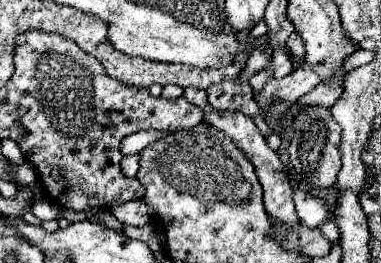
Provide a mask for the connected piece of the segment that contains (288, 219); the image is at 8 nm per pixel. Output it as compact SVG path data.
M212 110L212 112L204 112L204 118L216 126L218 130L222 130L224 134L228 134L238 146L240 150L250 158L250 162L254 164L256 168L256 176L264 188L264 206L266 206L266 212L272 220L282 220L282 224L300 224L298 216L296 216L296 210L294 210L294 200L292 200L292 186L288 182L288 174L286 174L286 166L280 162L278 154L274 150L268 148L266 144L266 138L258 132L254 120L242 112L234 112L234 110L228 110L228 112L218 112L218 110Z

